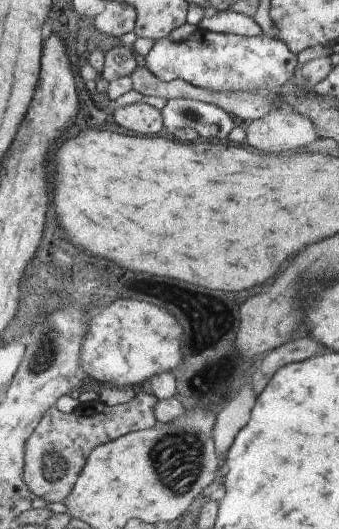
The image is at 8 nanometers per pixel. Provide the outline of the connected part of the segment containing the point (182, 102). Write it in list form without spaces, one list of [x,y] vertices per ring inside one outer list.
[[[188,98],[166,100],[160,111],[164,128],[194,129],[204,139],[224,139],[234,125],[218,106]]]

